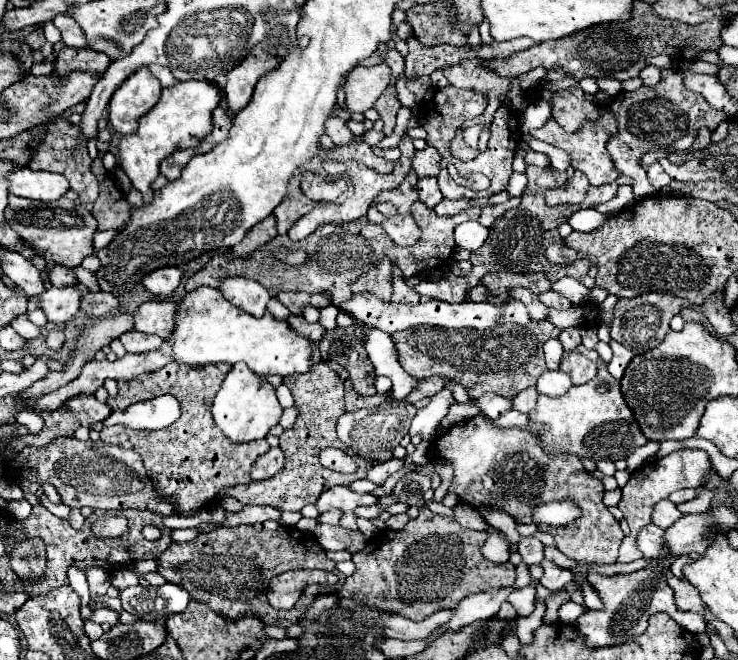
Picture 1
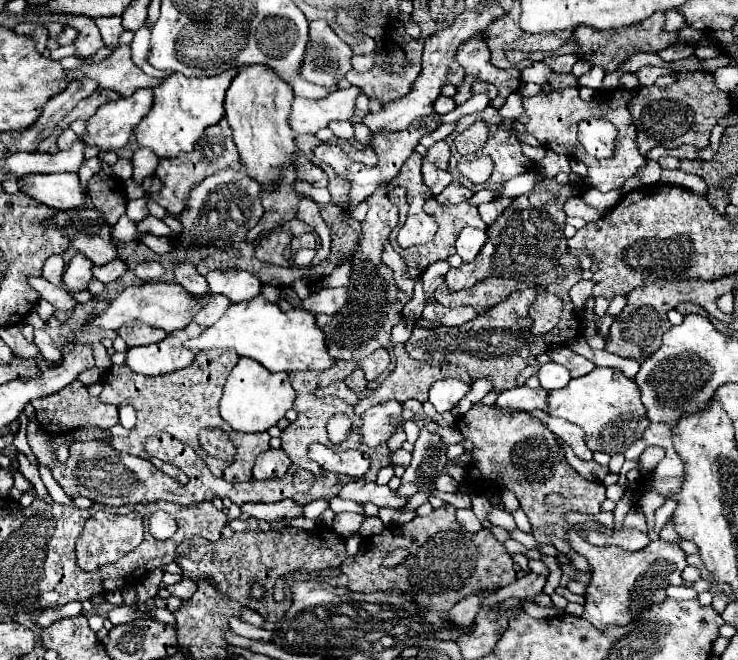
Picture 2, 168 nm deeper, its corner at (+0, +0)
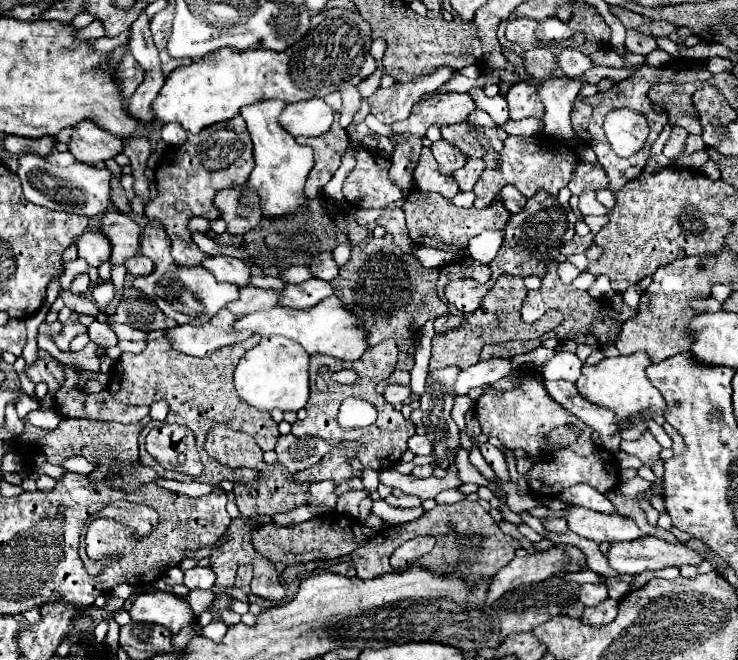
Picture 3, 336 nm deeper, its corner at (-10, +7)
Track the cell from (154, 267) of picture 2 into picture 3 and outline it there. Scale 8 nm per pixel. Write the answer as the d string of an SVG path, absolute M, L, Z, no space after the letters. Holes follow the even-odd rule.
M132 257L124 265L126 265L126 271L132 273L134 277L149 275L155 269L154 263L148 257Z

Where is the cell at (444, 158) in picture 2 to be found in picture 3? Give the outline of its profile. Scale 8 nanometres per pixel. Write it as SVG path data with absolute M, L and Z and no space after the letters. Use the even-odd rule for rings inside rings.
M456 123L442 129L442 137L458 147L464 157L484 157L484 153L492 147L500 152L508 135L502 129L486 129L486 127L470 127L466 123Z

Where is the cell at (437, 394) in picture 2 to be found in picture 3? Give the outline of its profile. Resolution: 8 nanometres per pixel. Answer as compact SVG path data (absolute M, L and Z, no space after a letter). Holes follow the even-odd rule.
M490 359L490 361L478 361L476 365L464 369L458 373L458 379L454 383L454 397L468 395L474 387L492 385L494 381L506 377L510 373L510 361L506 359Z

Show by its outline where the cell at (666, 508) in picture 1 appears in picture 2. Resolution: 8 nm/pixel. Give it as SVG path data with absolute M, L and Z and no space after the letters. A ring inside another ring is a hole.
M648 490L642 494L640 506L642 506L642 510L644 510L644 514L646 514L646 520L648 520L648 528L650 528L648 538L650 538L650 540L656 540L656 538L658 538L658 534L654 532L654 510L660 508L664 502L666 502L666 498L662 498L662 494L658 494L658 492L654 490Z

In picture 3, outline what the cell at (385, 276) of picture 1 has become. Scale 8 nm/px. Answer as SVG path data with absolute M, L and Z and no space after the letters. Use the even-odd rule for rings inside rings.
M404 135L398 139L398 145L392 153L392 167L388 171L388 179L402 189L404 197L408 197L410 187L412 187L412 171L418 165L420 159L420 151L422 151L422 139L414 137L414 135Z

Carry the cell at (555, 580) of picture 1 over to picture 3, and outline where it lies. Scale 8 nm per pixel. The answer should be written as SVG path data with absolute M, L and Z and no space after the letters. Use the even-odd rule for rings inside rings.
M590 583L581 585L579 600L585 607L596 606L607 597L608 590L603 585Z

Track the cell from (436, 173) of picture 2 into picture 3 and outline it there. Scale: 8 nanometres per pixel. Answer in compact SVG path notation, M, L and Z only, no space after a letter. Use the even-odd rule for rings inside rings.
M444 139L430 145L430 149L432 149L434 159L438 161L438 171L442 175L452 175L456 169L464 167L464 163L466 163L466 157Z

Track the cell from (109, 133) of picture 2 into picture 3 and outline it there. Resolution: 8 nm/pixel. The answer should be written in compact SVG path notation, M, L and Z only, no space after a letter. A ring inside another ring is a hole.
M84 119L76 125L76 131L70 137L70 153L80 163L96 163L116 157L124 151L124 141L110 131L104 131L94 121Z

